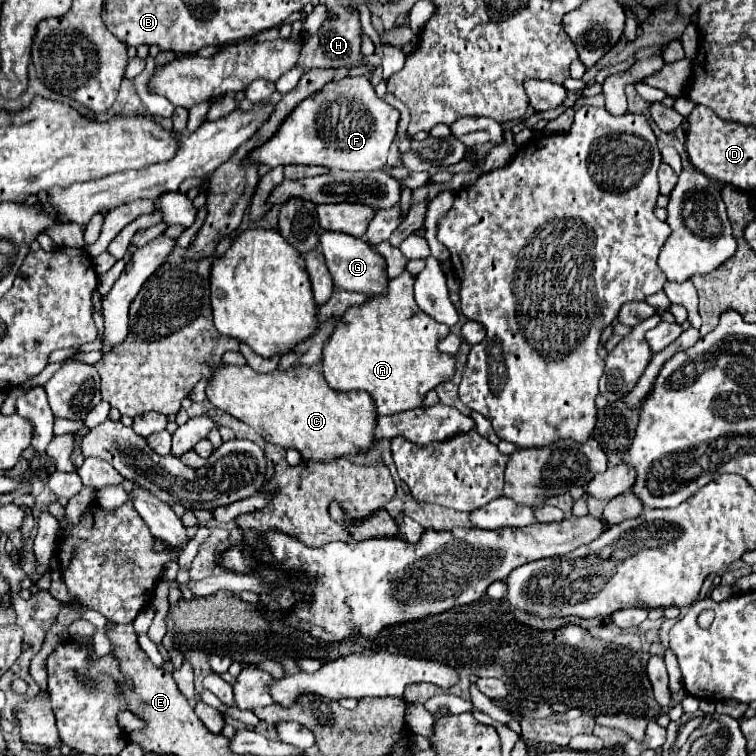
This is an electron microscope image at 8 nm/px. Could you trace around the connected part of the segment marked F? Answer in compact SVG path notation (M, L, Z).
M345 77L325 85L313 97L301 101L283 121L279 131L247 161L277 165L323 165L341 171L375 171L387 163L387 153L397 137L399 111L389 107L373 91L367 77Z

